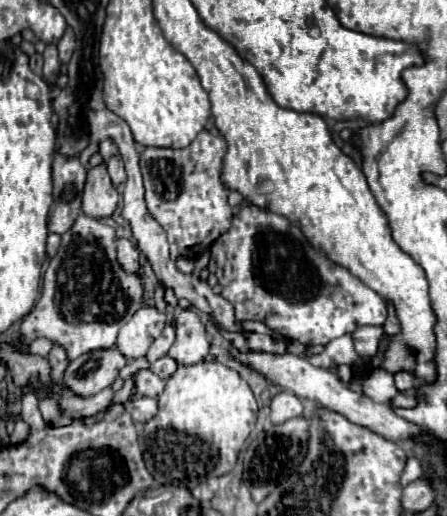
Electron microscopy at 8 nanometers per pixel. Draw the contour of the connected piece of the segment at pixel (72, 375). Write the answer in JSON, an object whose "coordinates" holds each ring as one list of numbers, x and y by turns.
{"coordinates":[[117,349,89,351,69,363,63,383,73,393,91,397,101,389,109,387,119,377,119,371,125,365,127,357,121,355]]}

